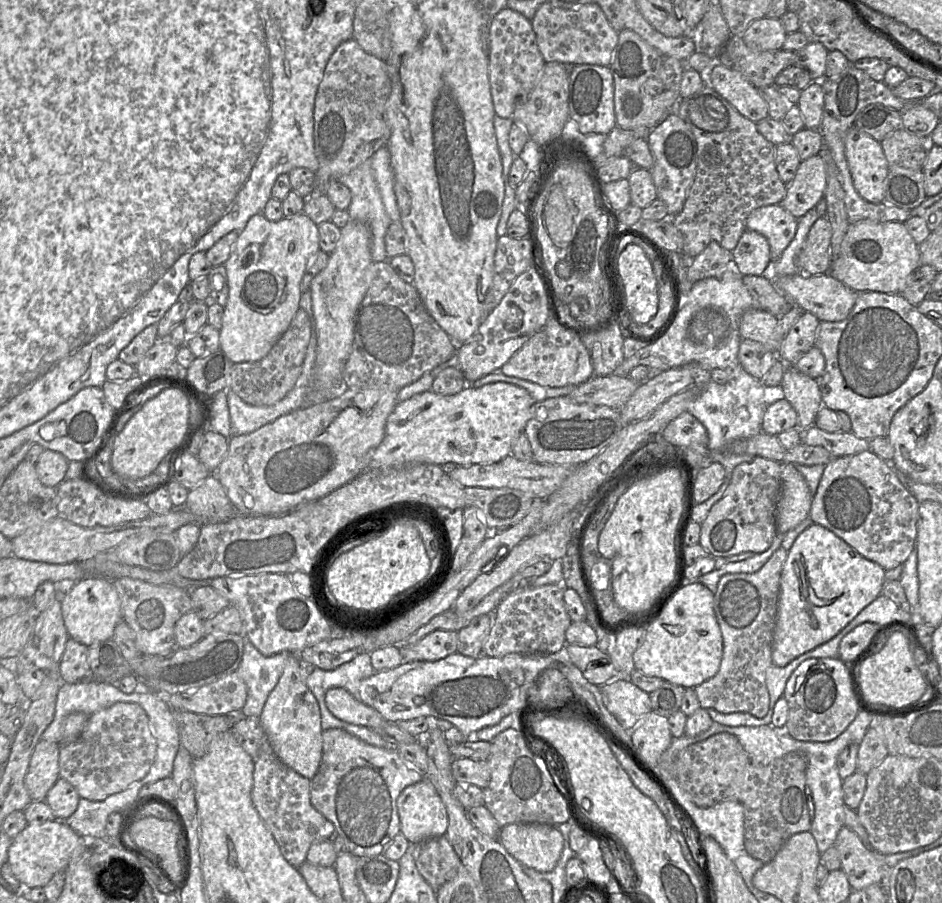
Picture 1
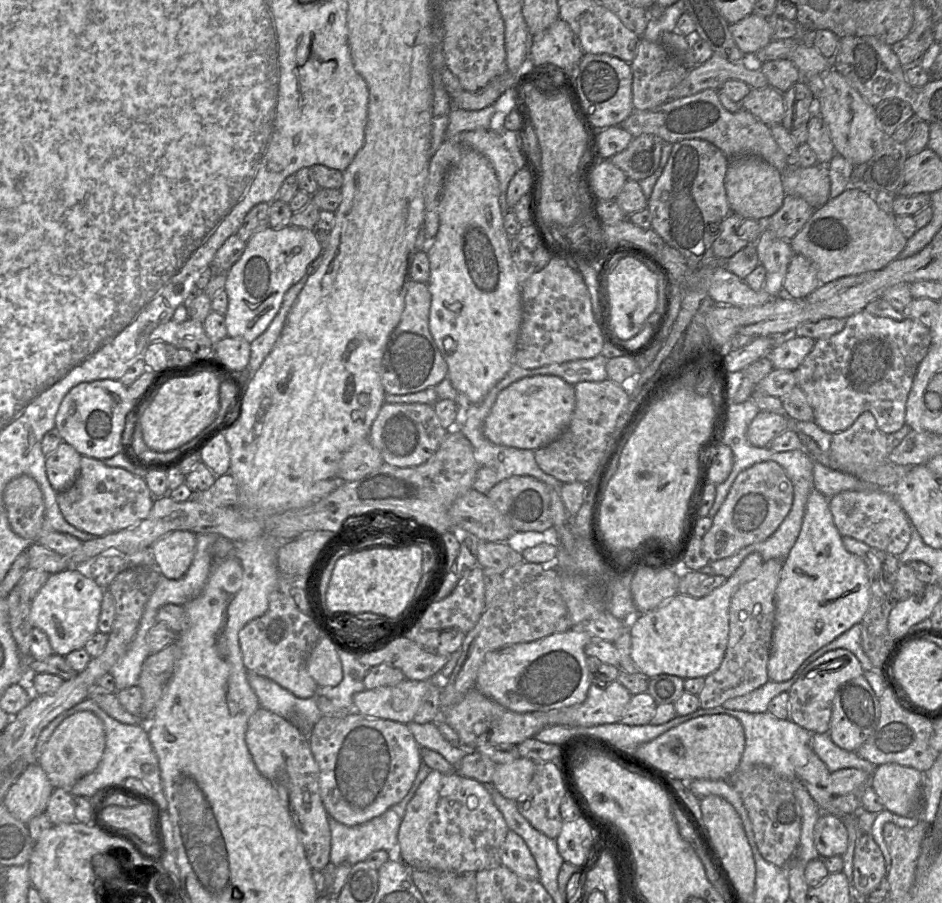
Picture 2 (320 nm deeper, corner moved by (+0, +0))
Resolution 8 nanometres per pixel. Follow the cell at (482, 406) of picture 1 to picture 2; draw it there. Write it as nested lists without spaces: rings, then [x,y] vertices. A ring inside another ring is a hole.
[[[553,375],[527,376],[499,392],[484,421],[483,433],[497,445],[537,450],[561,436],[570,423],[574,409],[573,385]]]

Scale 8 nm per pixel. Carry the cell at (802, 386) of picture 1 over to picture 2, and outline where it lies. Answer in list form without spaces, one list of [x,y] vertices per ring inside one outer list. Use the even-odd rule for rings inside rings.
[[[814,489],[807,500],[800,533],[783,561],[776,588],[772,646],[767,664],[769,680],[788,681],[810,655],[860,623],[865,615],[870,603],[867,566],[859,556],[846,550],[842,537],[834,524],[829,498]]]

